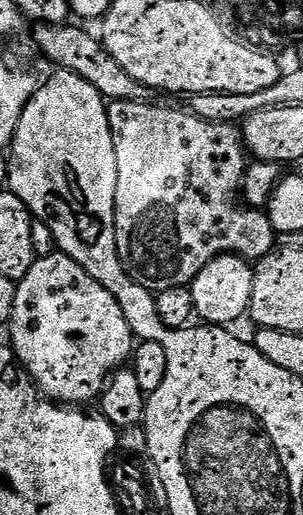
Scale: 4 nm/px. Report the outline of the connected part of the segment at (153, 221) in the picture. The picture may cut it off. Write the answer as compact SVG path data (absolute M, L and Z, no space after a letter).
M110 101L107 111L111 133L114 136L116 168L119 172L115 197L115 237L119 257L127 271L149 290L161 291L172 287L180 287L181 285L189 286L197 273L204 271L204 267L208 267L208 263L212 263L212 259L221 257L224 253L244 257L251 263L257 263L269 257L276 249L276 232L270 222L268 213L260 209L252 209L240 200L248 168L248 160L246 161L248 150L246 142L242 140L241 128L237 124L224 121L205 121L186 107L177 109L174 105L154 104L150 101Z

